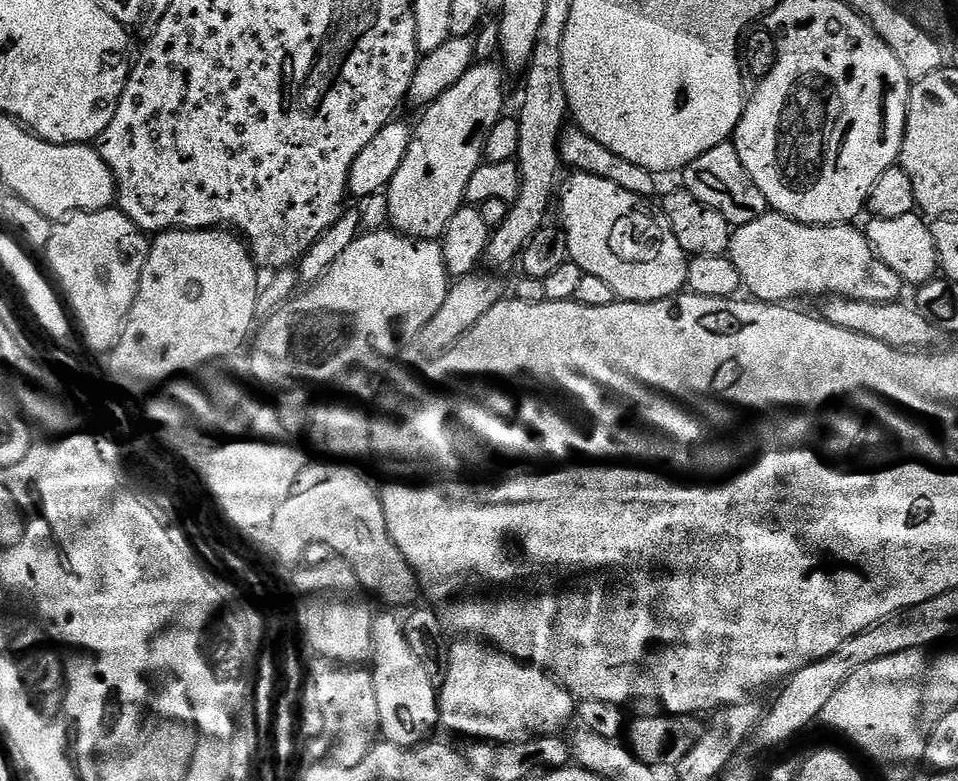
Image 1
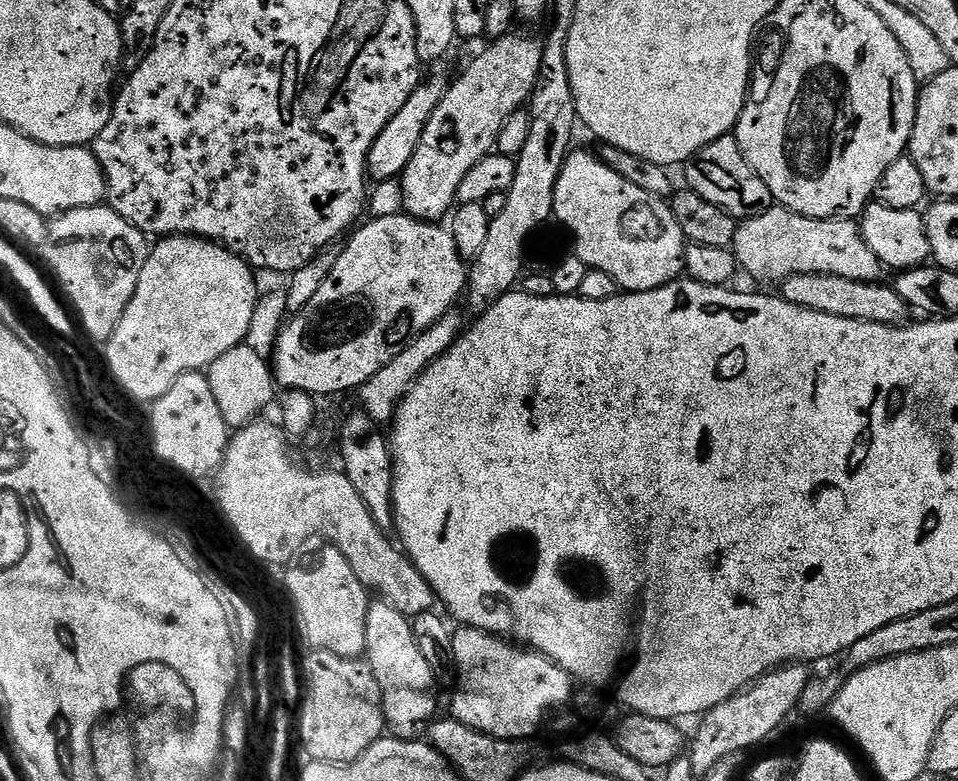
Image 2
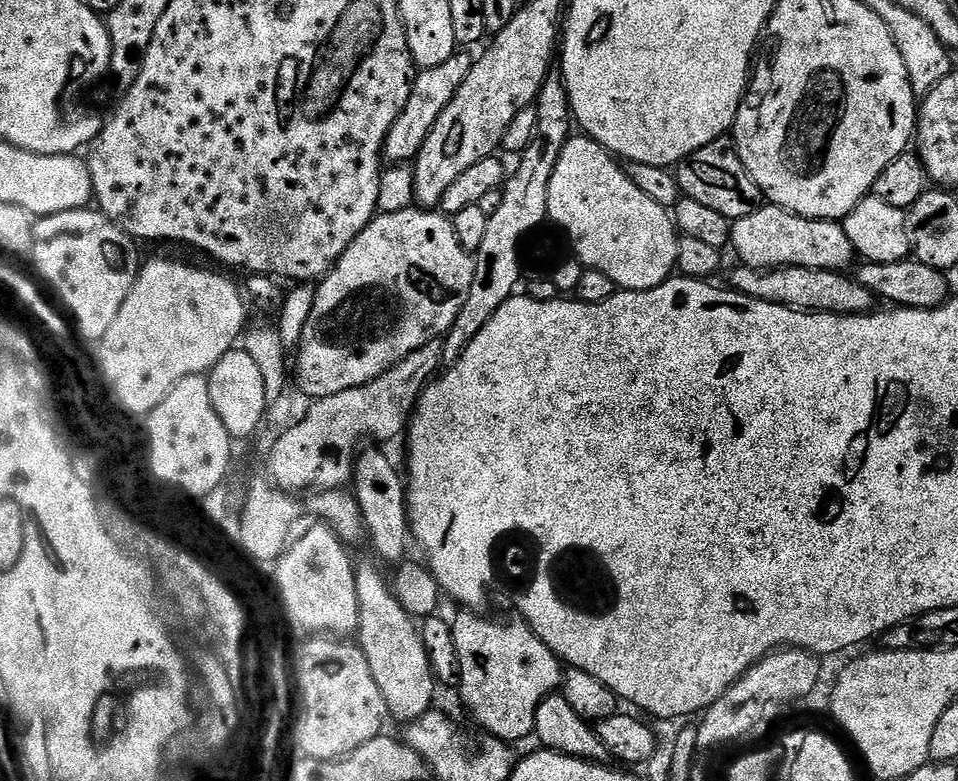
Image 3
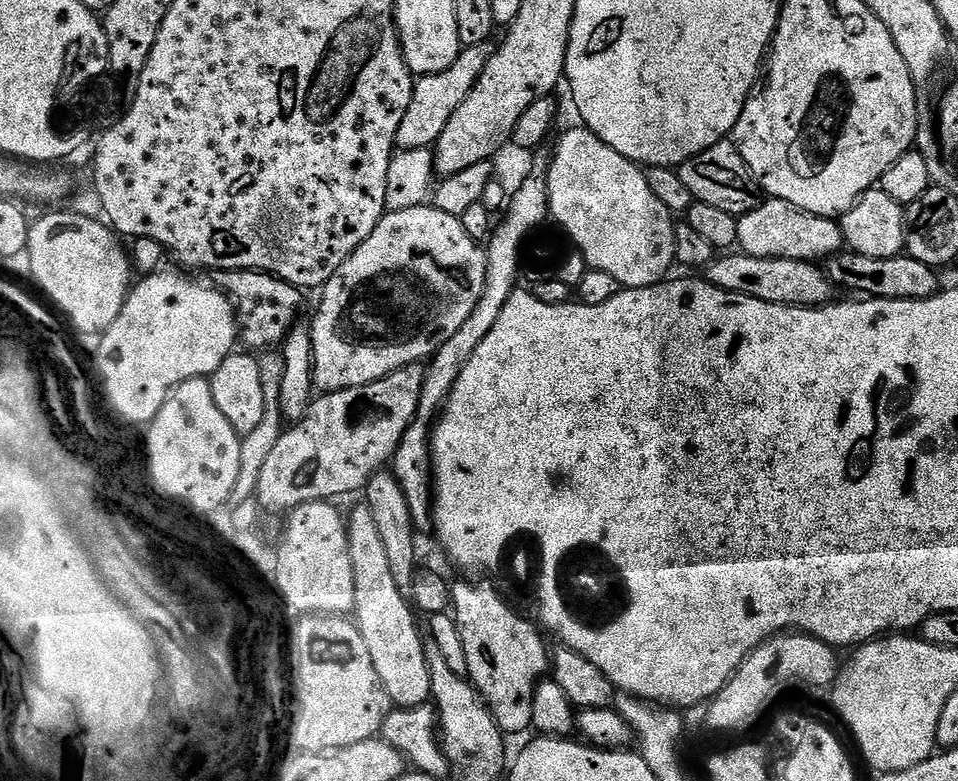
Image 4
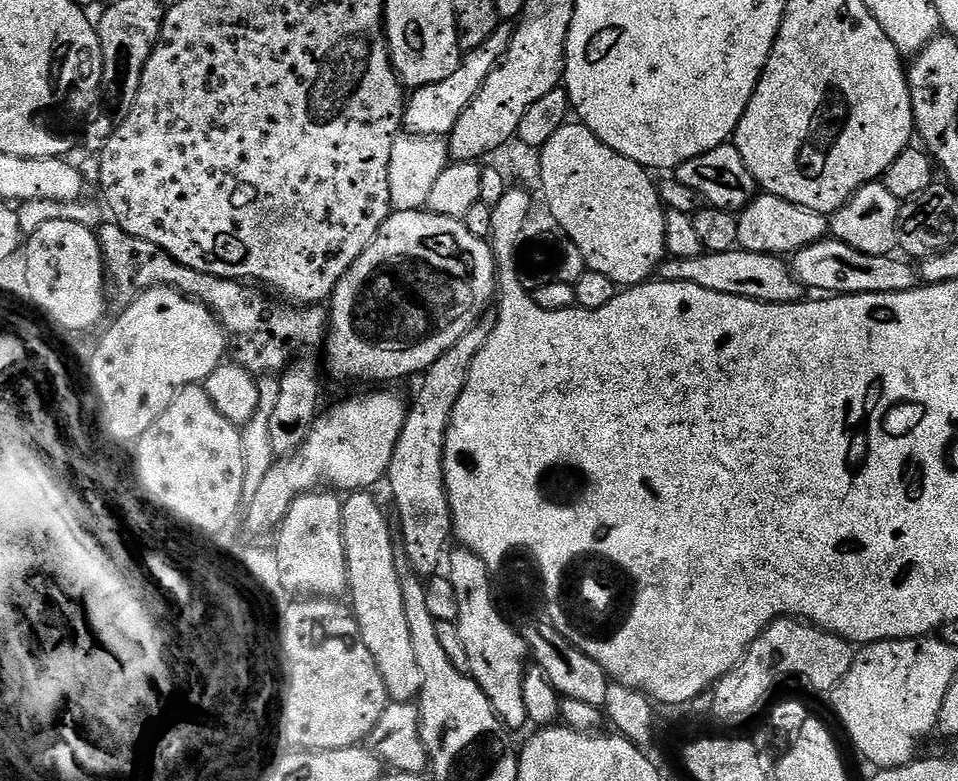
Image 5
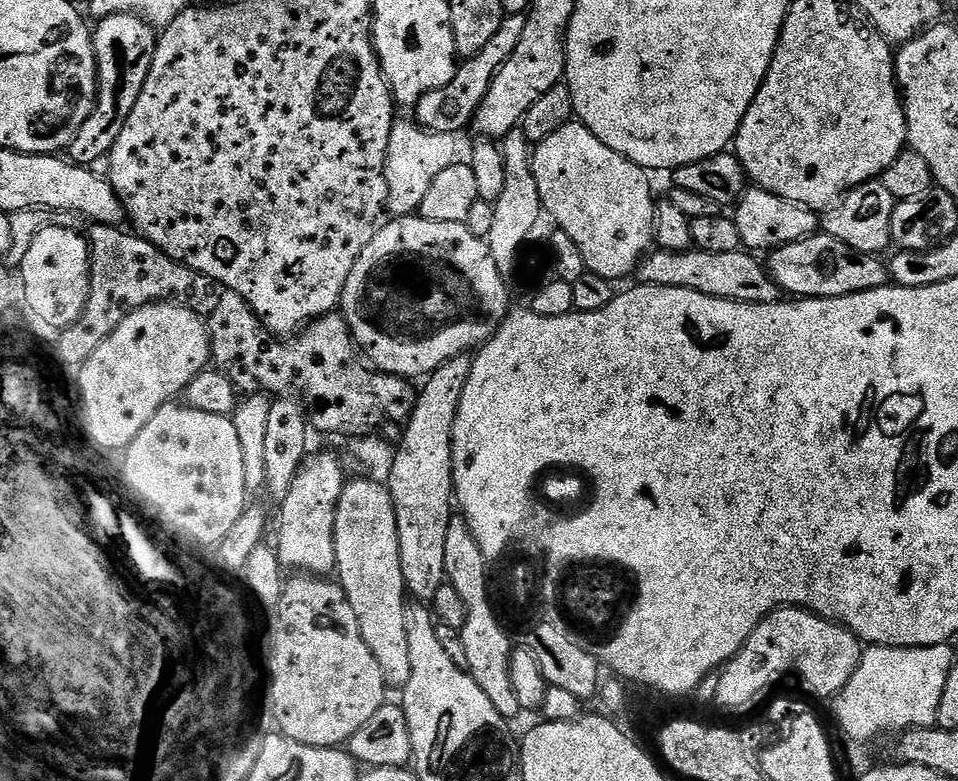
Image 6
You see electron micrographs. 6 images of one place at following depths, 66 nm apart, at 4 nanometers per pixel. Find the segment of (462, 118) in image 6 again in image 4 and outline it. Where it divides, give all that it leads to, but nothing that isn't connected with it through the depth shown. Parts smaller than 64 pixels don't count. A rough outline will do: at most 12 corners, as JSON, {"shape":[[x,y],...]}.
{"shape":[[497,45],[464,48],[412,85],[394,144],[432,148]]}

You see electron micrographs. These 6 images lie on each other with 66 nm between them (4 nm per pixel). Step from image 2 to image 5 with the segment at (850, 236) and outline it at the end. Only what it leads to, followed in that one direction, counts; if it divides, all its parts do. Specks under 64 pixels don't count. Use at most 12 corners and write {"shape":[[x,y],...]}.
{"shape":[[767,194],[739,213],[739,247],[794,254],[830,220]]}

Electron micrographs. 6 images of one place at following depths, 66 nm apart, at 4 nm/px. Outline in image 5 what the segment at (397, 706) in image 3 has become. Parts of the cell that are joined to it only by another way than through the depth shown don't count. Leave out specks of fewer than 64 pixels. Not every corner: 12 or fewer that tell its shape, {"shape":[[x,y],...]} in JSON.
{"shape":[[368,490],[340,510],[350,607],[389,697],[414,658],[394,532]]}

